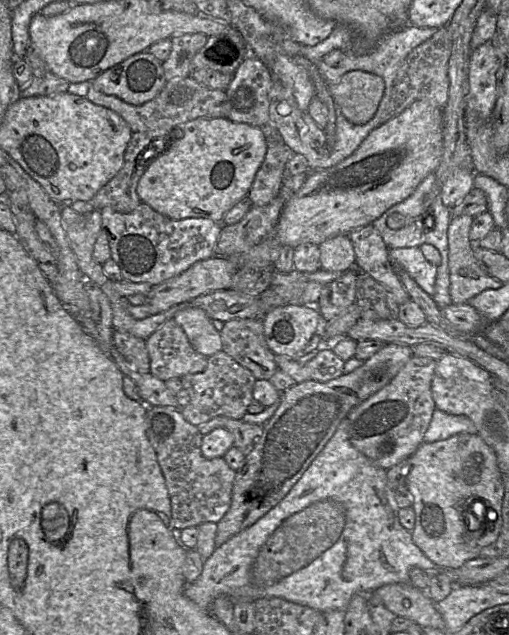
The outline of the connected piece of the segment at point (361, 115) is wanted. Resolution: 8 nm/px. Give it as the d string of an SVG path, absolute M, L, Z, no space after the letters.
M353 70L329 89L344 117L353 124L364 125L374 117L384 96L385 83L377 75Z

